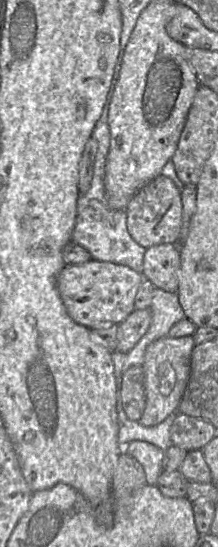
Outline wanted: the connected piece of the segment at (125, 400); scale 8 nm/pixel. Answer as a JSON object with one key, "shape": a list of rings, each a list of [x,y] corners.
{"shape":[[[133,366],[125,372],[122,380],[121,398],[127,417],[132,421],[139,422],[146,408],[142,366]]]}

